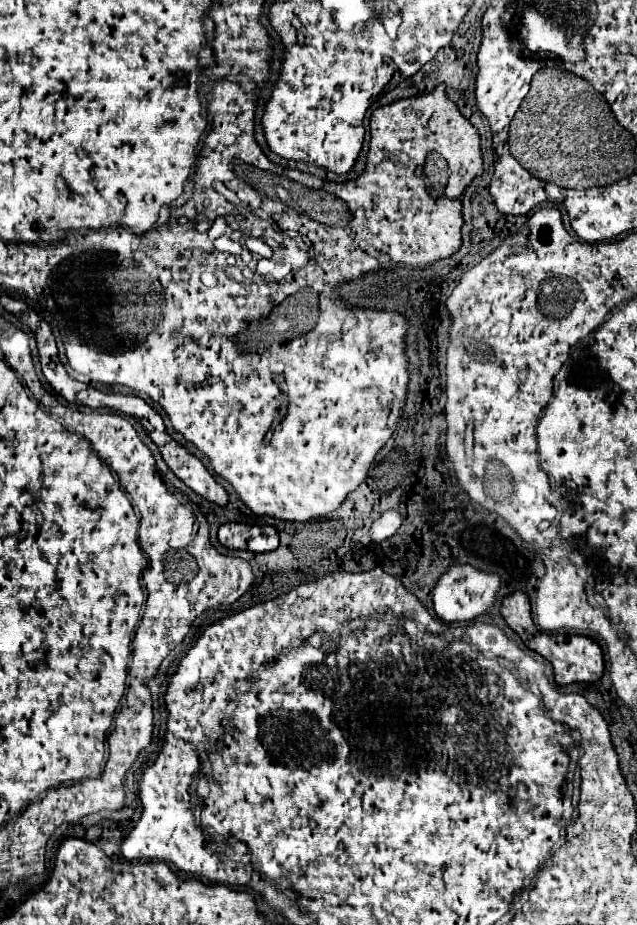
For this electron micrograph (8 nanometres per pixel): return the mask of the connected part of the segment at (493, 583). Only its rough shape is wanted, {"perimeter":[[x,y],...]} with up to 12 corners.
{"perimeter":[[452,565],[434,587],[446,623],[492,607],[500,577]]}

